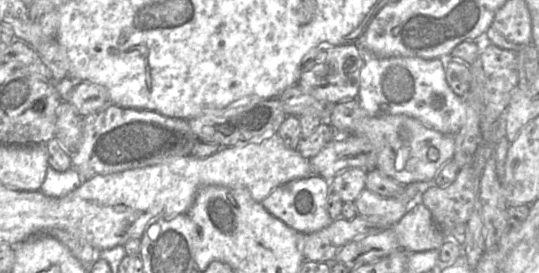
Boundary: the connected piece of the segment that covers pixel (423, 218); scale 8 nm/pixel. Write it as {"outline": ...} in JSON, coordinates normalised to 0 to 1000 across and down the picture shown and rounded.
{"outline":[[[781,740],[766,747],[744,806],[722,835],[733,850],[742,905],[755,927],[816,916],[827,879],[800,777]]]}

